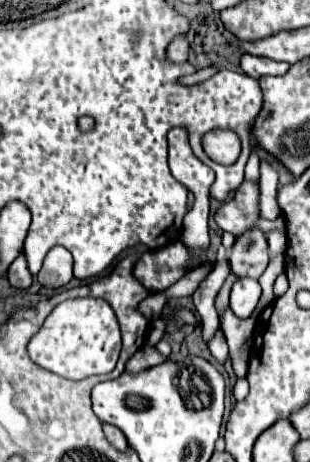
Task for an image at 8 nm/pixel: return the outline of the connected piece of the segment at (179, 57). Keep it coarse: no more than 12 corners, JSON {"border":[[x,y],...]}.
{"border":[[176,36],[166,50],[166,60],[188,62],[188,40]]}

